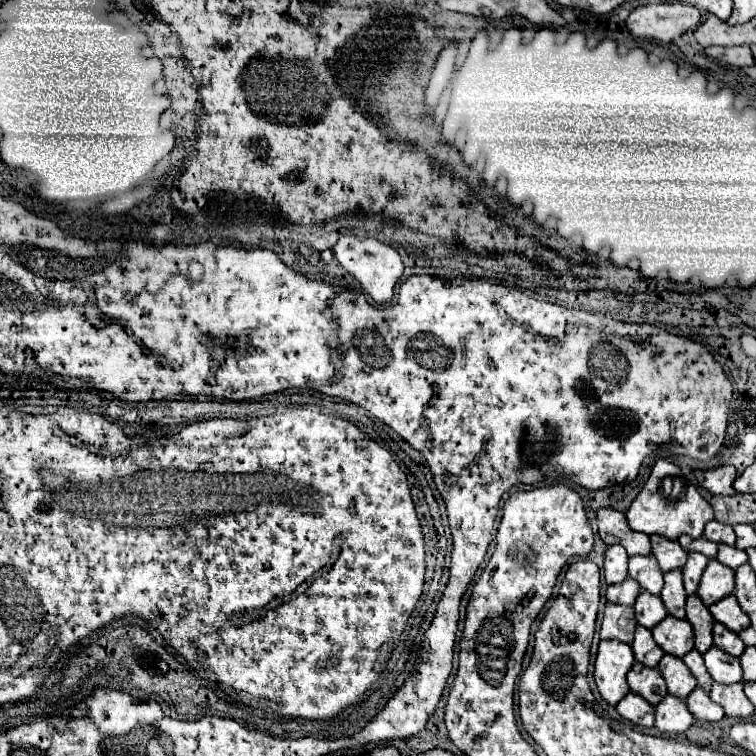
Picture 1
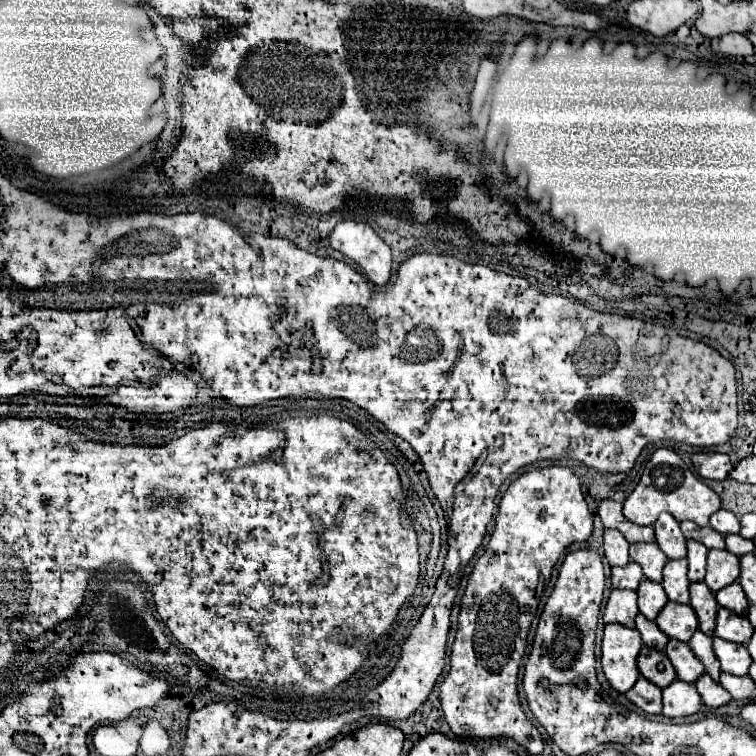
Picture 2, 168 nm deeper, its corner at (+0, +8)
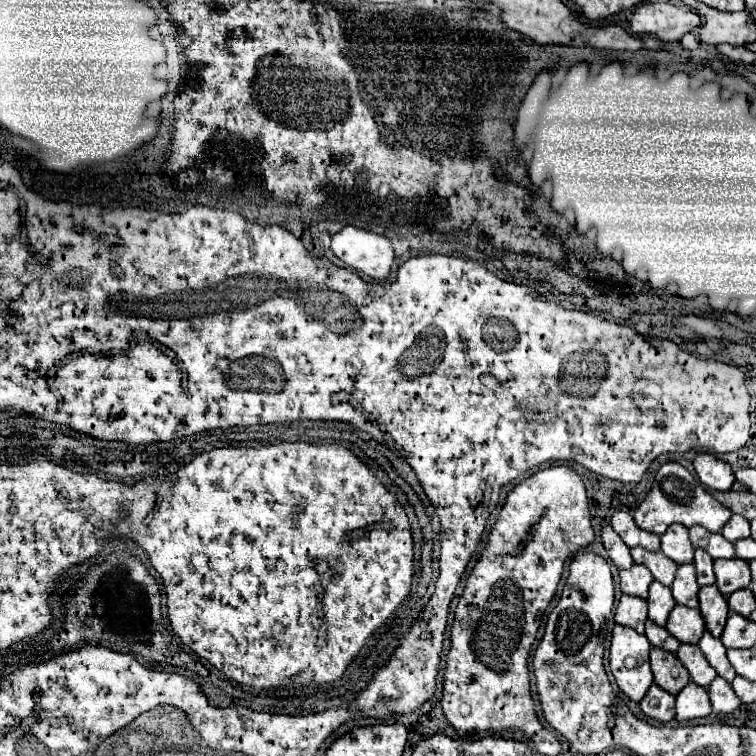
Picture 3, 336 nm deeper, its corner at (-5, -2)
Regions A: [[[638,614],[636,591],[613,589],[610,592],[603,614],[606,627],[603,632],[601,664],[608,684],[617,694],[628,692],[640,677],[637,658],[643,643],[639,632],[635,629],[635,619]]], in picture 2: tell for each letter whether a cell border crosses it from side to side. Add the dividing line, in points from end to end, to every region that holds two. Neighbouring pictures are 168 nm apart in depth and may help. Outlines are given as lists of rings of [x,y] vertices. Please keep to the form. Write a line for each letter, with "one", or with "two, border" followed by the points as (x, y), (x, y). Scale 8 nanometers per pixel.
A: two, border (606, 624), (617, 623), (634, 628)

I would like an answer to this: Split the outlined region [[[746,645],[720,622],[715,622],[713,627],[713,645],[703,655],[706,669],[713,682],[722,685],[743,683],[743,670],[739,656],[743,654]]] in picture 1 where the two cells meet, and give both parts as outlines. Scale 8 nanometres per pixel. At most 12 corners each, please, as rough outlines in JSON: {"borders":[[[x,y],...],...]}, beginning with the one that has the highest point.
{"borders":[[[720,622],[713,627],[713,646],[739,657],[746,645]],[[712,645],[703,661],[713,682],[743,683],[739,657]]]}

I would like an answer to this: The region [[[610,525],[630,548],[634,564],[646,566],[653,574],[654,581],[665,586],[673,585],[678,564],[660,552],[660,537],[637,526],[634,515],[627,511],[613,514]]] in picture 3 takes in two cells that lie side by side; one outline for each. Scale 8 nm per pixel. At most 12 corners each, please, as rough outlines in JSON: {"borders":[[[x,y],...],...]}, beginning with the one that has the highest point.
{"borders":[[[627,511],[613,514],[610,525],[629,548],[660,551],[660,537],[639,528]],[[630,548],[634,564],[649,568],[654,581],[673,585],[678,564],[663,552]]]}

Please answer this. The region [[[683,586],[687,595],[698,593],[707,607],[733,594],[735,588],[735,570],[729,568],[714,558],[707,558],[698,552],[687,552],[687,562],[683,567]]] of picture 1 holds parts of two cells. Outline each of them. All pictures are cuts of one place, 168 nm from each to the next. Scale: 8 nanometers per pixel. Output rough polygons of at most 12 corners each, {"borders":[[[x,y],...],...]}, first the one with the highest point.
{"borders":[[[687,552],[683,586],[687,595],[697,593],[709,558]],[[709,559],[697,591],[710,607],[733,594],[735,570]]]}

